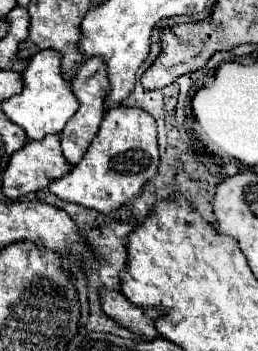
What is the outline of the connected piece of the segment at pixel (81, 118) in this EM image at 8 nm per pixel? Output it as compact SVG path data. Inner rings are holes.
M93 57L93 59L87 59L83 63L83 67L77 73L77 77L73 79L73 91L75 91L81 107L71 117L71 121L65 125L65 129L61 131L61 147L63 147L65 159L71 165L77 165L83 159L83 155L85 155L87 147L91 145L93 137L97 135L99 125L103 121L103 113L105 113L105 97L109 95L109 77L107 77L105 61L101 57Z

